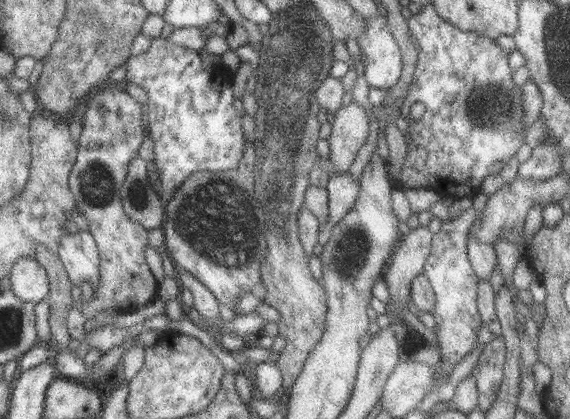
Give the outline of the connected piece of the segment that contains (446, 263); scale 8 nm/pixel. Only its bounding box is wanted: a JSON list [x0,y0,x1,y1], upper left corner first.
[423,206,481,377]

